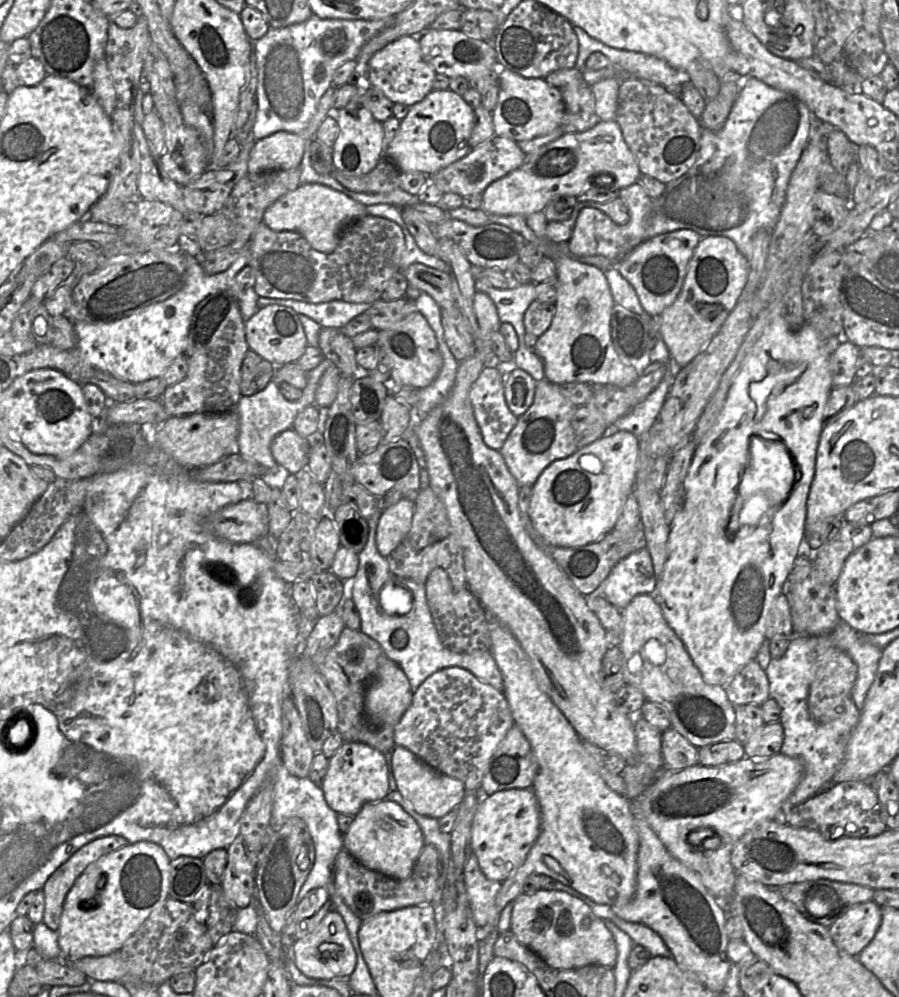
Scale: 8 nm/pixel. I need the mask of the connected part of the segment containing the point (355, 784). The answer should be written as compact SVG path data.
M344 742L329 759L322 791L328 806L337 814L356 816L368 803L384 800L389 793L388 769L381 751L361 742Z

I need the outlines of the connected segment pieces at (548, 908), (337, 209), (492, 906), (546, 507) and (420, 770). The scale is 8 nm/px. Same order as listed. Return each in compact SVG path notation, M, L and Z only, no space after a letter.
M563 891L522 892L513 902L510 930L522 945L555 969L577 969L588 965L614 968L616 964L616 943L604 921L582 900Z
M300 184L296 190L279 198L265 211L263 222L273 231L297 232L309 242L313 249L329 254L335 250L343 228L354 220L367 215L366 207L360 202L323 184Z
M472 853L464 867L464 881L474 922L478 928L494 923L497 917L496 896L501 883L488 879Z
M610 428L609 433L602 436L600 439L596 440L595 442L583 448L577 449L577 451L574 454L572 454L567 458L559 459L552 462L541 473L537 481L532 486L532 496L529 505L529 515L535 530L548 544L558 547L565 547L565 548L577 548L588 545L610 533L615 527L615 524L621 514L626 499L631 493L633 493L635 480L636 480L636 473L637 473L638 457L639 457L639 439L630 432L619 431L615 428Z
M395 745L392 750L392 771L397 790L423 816L439 819L447 815L457 808L467 793L462 781L433 769L403 746Z

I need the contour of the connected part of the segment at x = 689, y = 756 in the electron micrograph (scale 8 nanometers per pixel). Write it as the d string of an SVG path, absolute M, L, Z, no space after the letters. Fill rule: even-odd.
M674 728L662 732L661 742L665 771L678 771L698 765L698 749Z

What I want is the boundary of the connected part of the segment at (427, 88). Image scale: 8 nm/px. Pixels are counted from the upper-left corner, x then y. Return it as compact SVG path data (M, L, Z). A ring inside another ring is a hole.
M418 35L402 36L377 51L366 64L366 76L372 87L381 90L395 103L408 107L420 102L434 89L436 71L422 56Z

